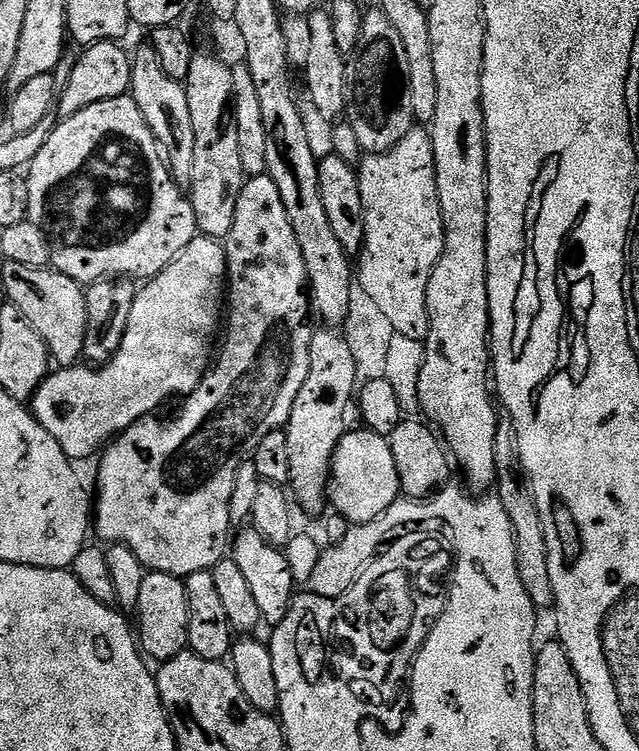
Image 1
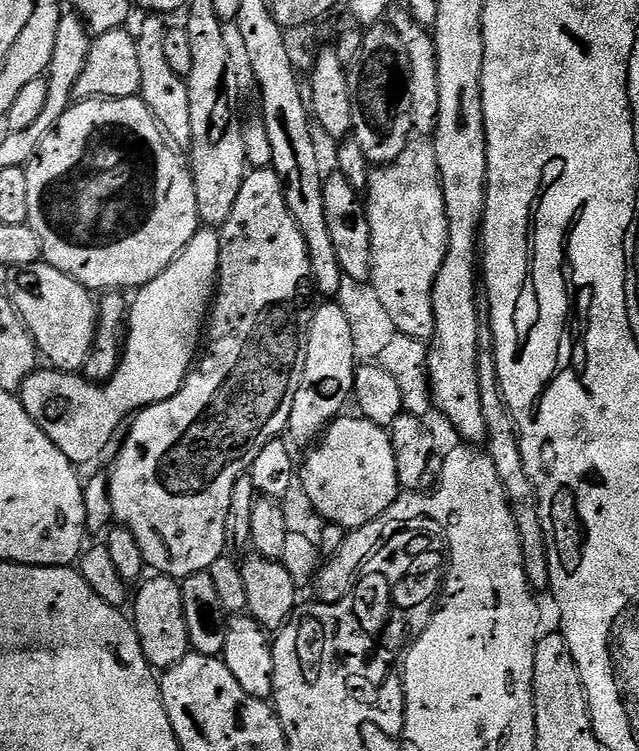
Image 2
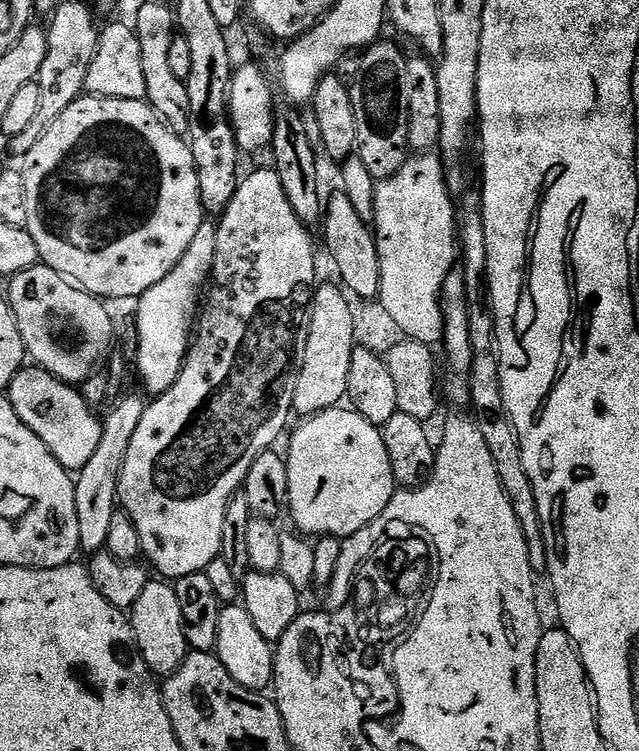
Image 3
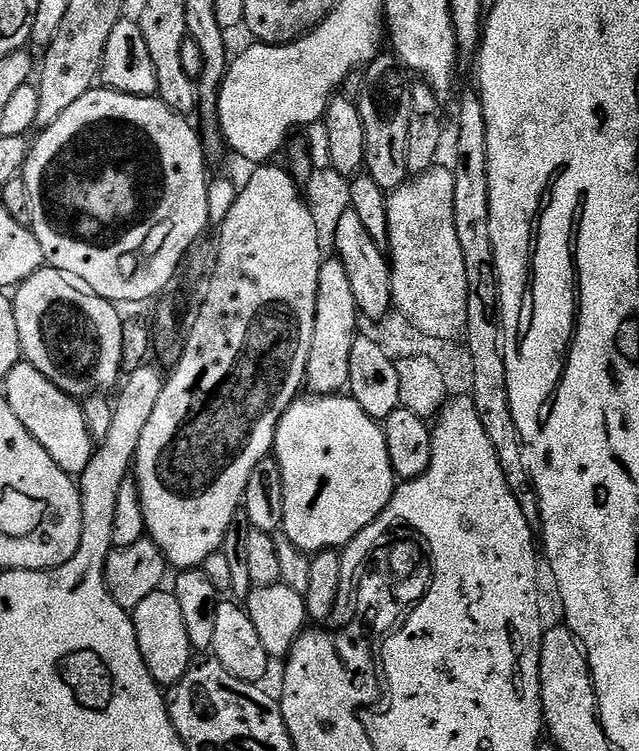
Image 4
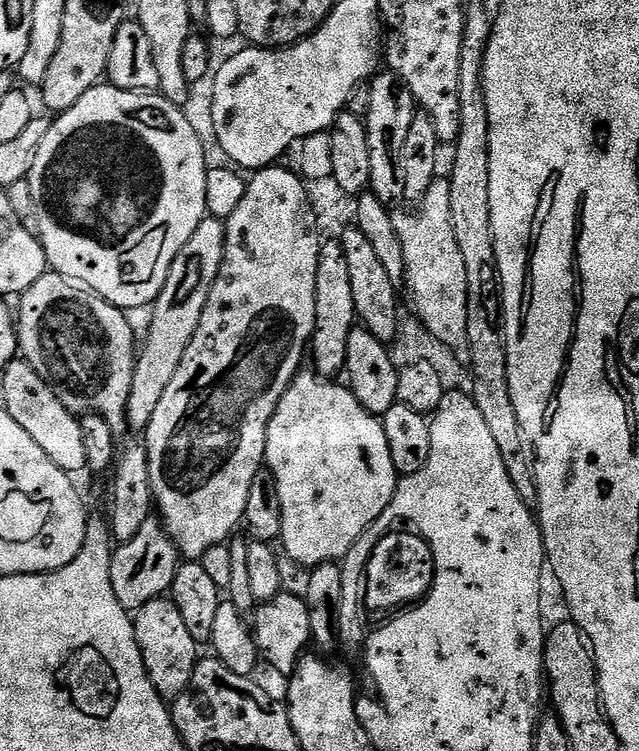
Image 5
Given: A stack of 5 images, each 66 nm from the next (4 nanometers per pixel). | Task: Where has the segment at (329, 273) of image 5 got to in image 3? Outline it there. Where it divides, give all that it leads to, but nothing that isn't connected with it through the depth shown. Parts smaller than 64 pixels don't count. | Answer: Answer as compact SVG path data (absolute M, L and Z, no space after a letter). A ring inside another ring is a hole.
M321 283L312 294L310 334L306 338L306 354L298 374L292 407L300 418L315 416L327 408L335 408L348 395L350 358L358 347L355 340L354 317L350 314L349 293L339 283Z

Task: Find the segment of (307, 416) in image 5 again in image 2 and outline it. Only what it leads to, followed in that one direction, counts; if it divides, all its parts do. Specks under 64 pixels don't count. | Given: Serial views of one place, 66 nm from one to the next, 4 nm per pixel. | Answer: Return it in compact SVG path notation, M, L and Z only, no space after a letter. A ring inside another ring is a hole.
M341 415L329 424L322 439L313 447L317 448L305 458L304 469L299 469L298 484L299 487L304 487L304 496L312 503L313 510L321 516L321 521L351 530L366 526L366 522L371 520L379 520L381 514L396 501L397 496L401 495L402 489L391 435L359 415L348 415Z

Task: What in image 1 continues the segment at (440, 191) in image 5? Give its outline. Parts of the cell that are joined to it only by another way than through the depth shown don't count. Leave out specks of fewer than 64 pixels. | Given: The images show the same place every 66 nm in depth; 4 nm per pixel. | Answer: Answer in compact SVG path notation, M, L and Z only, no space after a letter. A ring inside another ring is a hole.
M414 126L406 138L388 152L365 155L358 165L358 175L364 207L364 249L358 257L358 286L366 290L386 314L394 332L425 341L428 338L426 286L444 249L444 219L438 202L434 146L429 129Z

